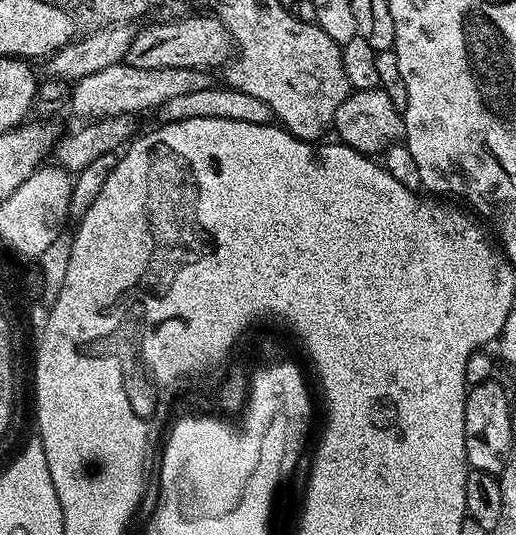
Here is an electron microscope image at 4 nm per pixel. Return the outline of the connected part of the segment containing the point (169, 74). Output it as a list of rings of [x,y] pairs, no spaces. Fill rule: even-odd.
[[[125,63],[112,67],[104,67],[104,71],[96,71],[96,75],[88,75],[80,79],[70,90],[68,106],[81,119],[95,119],[110,116],[122,116],[150,109],[157,110],[159,105],[178,95],[188,92],[201,91],[212,85],[211,74],[201,69],[185,69],[172,67],[171,69],[141,69]]]

